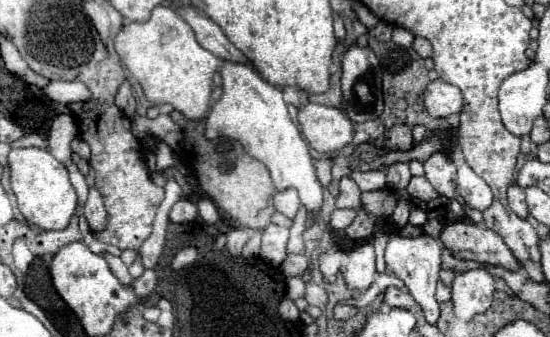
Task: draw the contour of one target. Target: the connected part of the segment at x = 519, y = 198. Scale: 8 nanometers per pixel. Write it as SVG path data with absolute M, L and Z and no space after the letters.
M511 184L509 192L507 192L507 198L509 198L511 210L513 210L519 218L527 218L527 216L529 216L527 202L525 202L525 190L523 190L523 188L519 188L517 184Z

